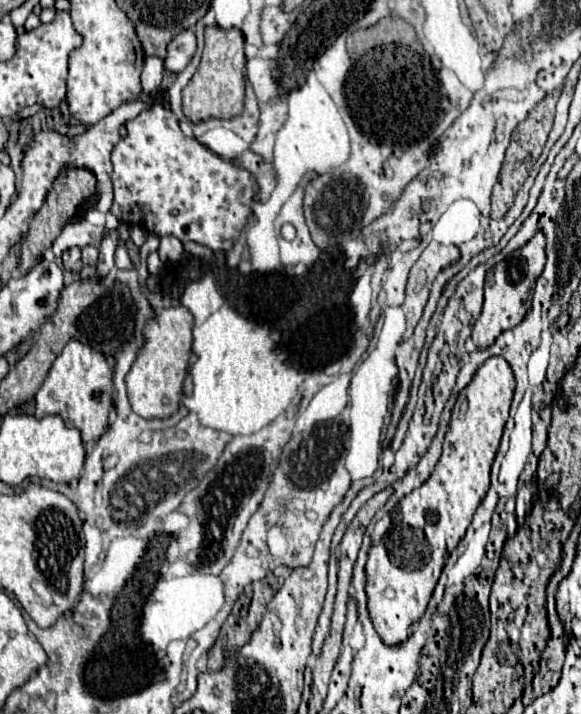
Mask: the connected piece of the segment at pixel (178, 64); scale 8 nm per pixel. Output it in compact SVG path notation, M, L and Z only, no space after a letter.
M186 29L170 41L164 67L172 73L180 73L190 63L194 53L196 53L196 33L194 29Z

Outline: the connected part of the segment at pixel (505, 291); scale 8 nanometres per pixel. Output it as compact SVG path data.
M538 233L522 249L510 253L504 261L500 261L494 269L486 273L484 309L472 329L472 341L476 349L488 349L500 333L522 323L532 303L532 289L534 289L532 285L536 285L536 279L542 275L542 269L546 263L544 245L546 245L546 239L542 237L542 233Z

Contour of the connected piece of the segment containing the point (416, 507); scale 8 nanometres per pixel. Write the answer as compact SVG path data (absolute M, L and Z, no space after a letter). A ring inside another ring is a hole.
M490 357L478 369L474 379L460 393L460 397L454 405L450 429L448 429L446 441L444 441L444 451L442 451L442 457L440 457L434 473L422 487L414 489L412 493L408 493L406 497L400 499L398 509L400 509L402 521L398 525L398 531L394 527L394 531L386 539L382 539L382 543L372 545L372 549L368 553L368 563L366 563L368 611L370 611L370 619L376 627L376 633L388 647L402 645L410 637L410 627L422 619L422 615L428 607L428 601L434 593L434 587L440 579L440 573L446 565L448 555L458 545L458 541L464 537L464 533L472 521L474 509L480 505L482 497L486 495L486 491L490 487L490 469L492 469L492 463L494 463L494 457L496 457L496 451L498 451L498 445L502 439L504 425L508 421L508 411L512 405L514 389L516 389L514 373L504 357Z

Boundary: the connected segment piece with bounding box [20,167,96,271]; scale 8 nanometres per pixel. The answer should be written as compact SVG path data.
M68 167L68 169L62 169L62 173L56 177L42 209L38 211L38 215L34 217L34 221L30 223L30 229L28 229L28 235L26 235L26 241L24 241L24 251L30 251L30 255L22 257L22 271L30 269L30 265L38 263L38 259L42 257L42 251L46 251L54 237L58 237L58 233L62 231L62 225L68 223L68 219L74 215L76 207L88 199L92 193L96 191L96 177L92 171L84 169L84 167Z

